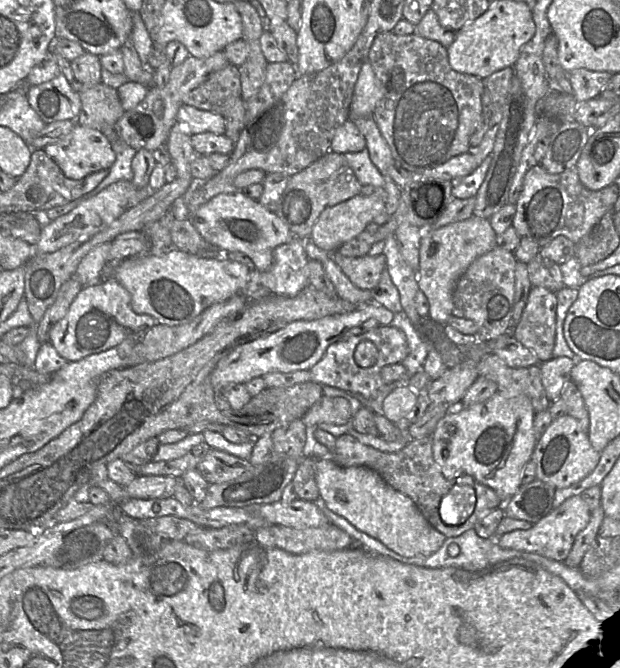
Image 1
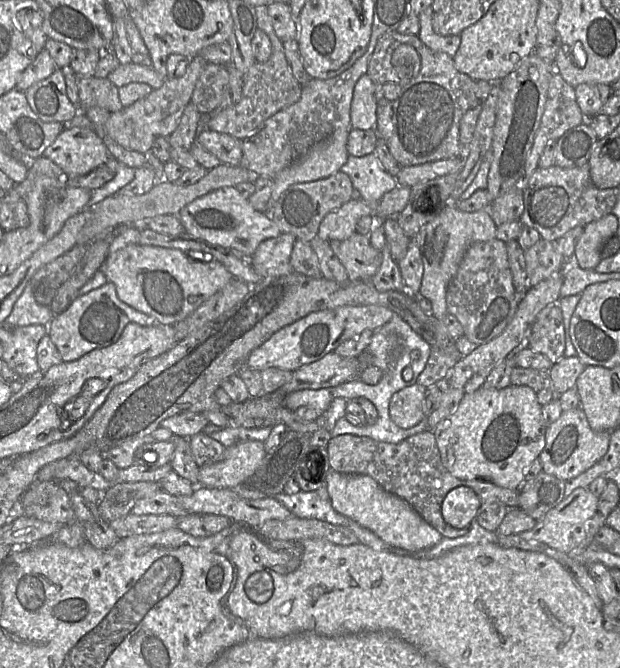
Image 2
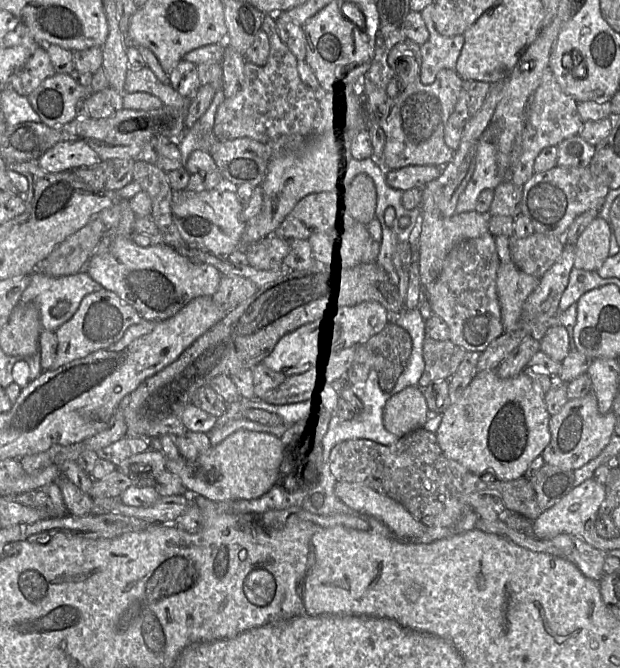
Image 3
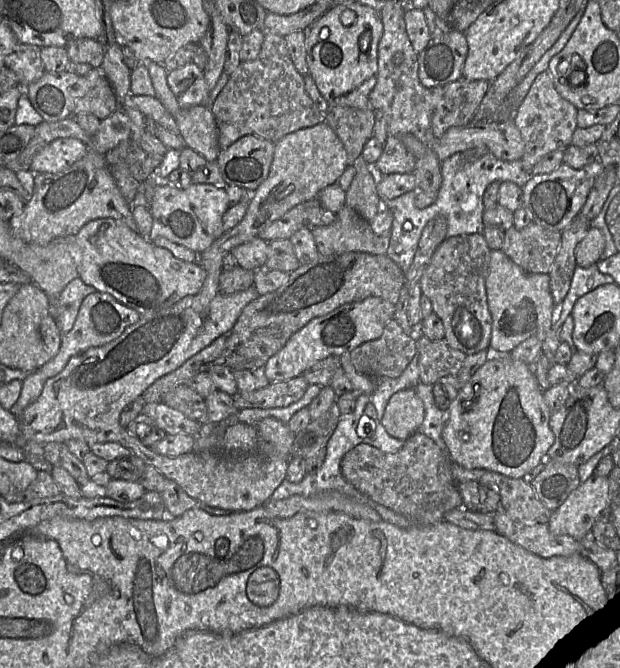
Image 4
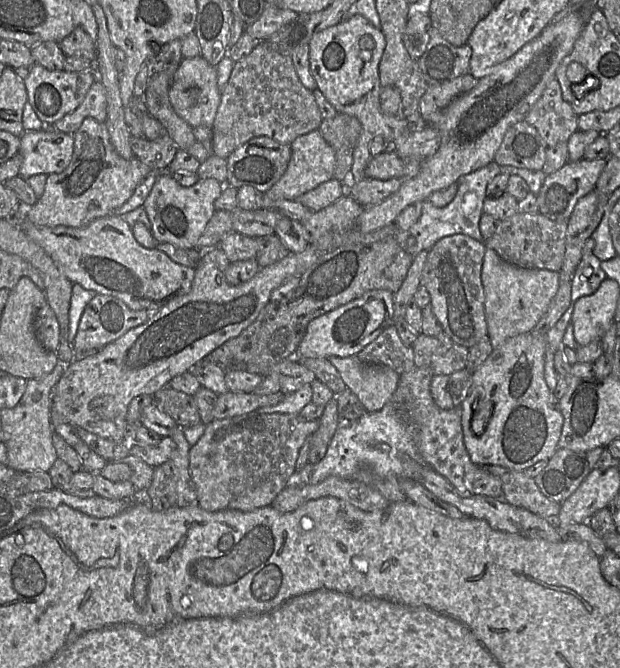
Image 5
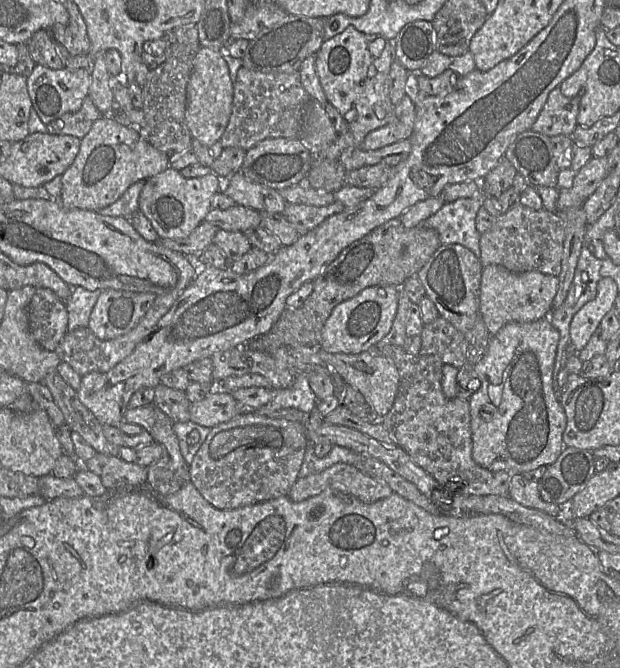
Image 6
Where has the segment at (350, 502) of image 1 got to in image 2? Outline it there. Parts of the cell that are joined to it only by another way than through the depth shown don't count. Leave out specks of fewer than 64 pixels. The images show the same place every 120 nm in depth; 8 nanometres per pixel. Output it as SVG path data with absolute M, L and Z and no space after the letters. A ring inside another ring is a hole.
M330 468L327 490L332 506L338 513L368 528L387 544L416 551L432 547L443 538L407 501L386 491L369 475L344 474Z

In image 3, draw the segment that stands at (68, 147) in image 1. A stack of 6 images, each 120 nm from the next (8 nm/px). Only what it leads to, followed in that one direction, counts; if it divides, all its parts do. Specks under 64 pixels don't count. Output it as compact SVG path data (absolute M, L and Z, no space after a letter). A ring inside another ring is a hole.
M68 140L56 143L37 161L47 172L62 172L95 165L101 158L83 140Z

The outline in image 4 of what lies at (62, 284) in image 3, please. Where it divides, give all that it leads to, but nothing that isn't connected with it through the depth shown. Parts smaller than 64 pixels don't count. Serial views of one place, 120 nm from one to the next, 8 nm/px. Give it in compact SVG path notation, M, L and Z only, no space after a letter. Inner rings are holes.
M77 277L67 284L56 301L51 302L50 315L55 319L61 334L72 329L83 299L96 291Z

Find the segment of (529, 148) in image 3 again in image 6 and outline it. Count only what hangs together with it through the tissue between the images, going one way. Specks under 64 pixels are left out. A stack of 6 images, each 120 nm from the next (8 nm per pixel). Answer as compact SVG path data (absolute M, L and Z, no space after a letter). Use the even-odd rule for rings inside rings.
M559 87L554 88L541 109L531 130L549 138L564 135L571 136L577 126L577 114L580 98L565 97Z

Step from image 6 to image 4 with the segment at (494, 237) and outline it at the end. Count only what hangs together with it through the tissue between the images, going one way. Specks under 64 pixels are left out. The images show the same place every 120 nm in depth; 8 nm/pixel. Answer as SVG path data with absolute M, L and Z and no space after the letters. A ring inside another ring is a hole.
M532 222L522 229L512 226L504 234L501 251L515 264L528 273L549 274L562 232Z

